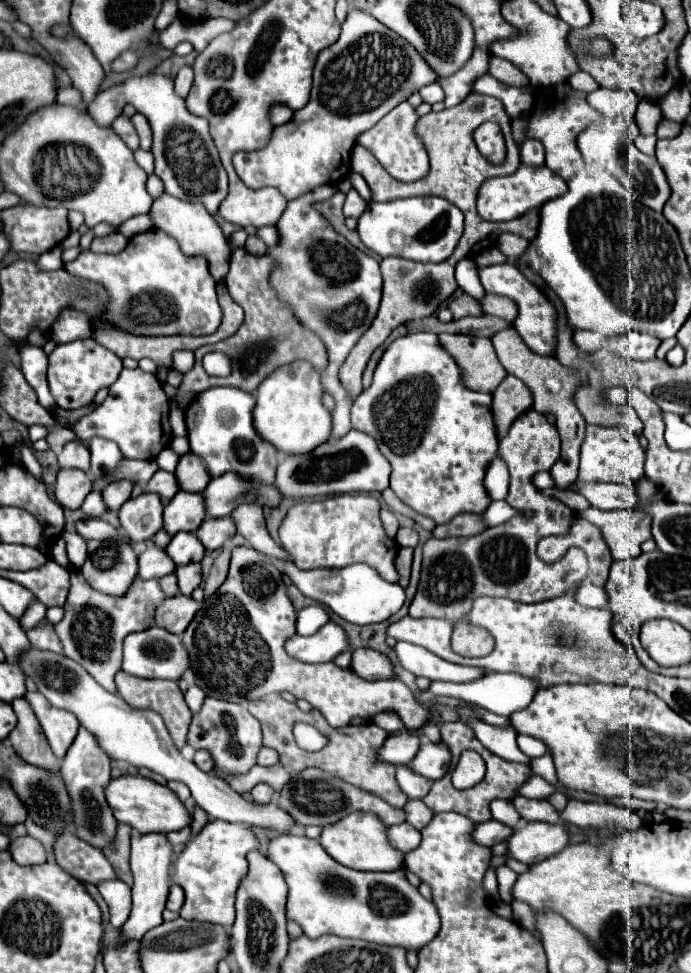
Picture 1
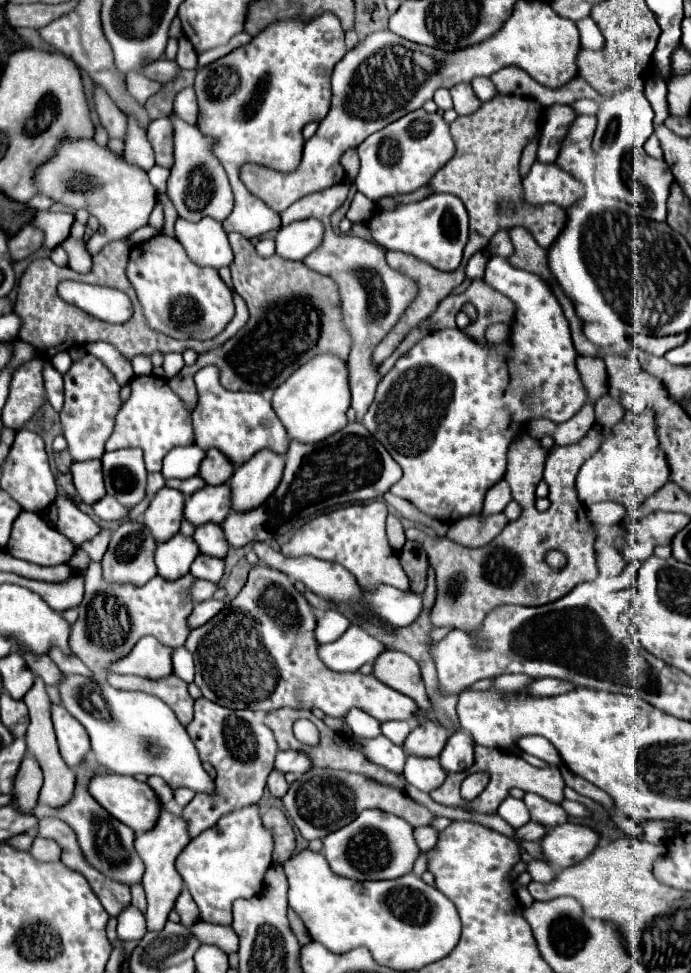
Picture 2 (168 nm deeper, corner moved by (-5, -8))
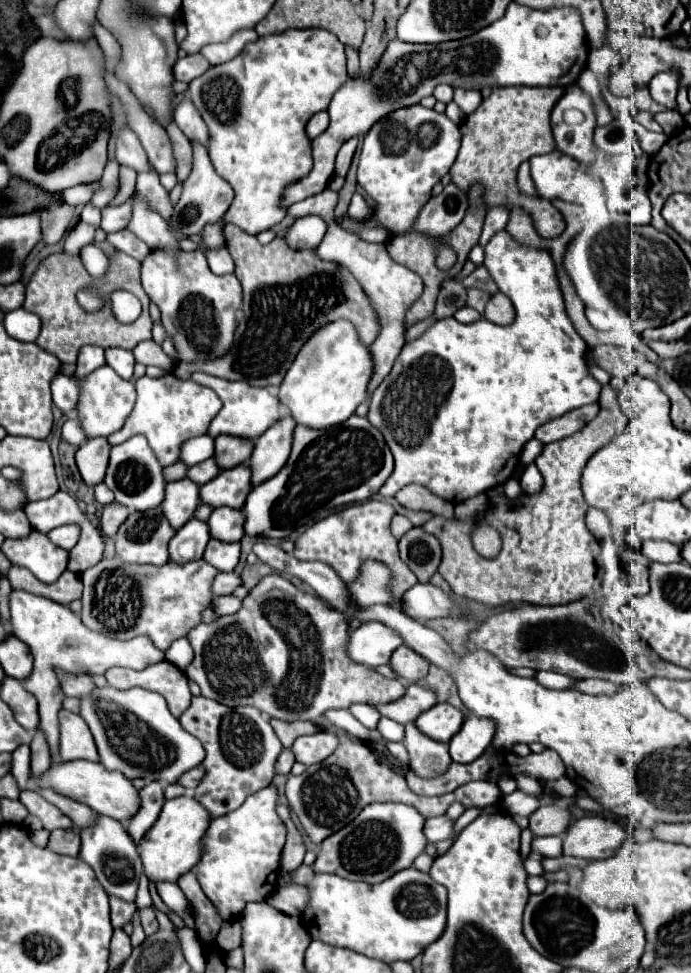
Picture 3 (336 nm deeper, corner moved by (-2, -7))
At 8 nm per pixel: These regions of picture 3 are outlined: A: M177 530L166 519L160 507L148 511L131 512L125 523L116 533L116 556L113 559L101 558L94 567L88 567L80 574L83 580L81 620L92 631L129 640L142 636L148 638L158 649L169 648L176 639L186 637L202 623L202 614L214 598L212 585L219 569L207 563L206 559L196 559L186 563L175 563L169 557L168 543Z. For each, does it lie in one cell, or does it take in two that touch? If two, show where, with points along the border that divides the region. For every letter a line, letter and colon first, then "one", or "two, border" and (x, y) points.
A: two, border (116, 555), (124, 562), (163, 564), (169, 561)

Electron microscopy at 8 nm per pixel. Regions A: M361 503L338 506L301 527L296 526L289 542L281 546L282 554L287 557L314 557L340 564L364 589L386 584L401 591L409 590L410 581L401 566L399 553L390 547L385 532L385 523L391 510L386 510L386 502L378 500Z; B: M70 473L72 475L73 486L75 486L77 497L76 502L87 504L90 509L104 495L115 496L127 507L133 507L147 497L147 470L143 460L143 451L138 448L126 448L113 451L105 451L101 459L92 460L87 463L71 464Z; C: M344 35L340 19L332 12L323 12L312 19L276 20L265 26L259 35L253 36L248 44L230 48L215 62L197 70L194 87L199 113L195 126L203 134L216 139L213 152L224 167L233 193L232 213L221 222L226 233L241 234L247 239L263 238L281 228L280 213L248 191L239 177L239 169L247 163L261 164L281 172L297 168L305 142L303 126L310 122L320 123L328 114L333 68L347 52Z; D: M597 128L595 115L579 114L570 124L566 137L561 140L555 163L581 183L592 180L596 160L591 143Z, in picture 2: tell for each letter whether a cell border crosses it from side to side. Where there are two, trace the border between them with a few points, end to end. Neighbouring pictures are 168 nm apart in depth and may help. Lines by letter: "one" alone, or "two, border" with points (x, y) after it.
A: one
B: two, border (101, 459), (100, 471), (104, 491), (107, 494)
C: one
D: one

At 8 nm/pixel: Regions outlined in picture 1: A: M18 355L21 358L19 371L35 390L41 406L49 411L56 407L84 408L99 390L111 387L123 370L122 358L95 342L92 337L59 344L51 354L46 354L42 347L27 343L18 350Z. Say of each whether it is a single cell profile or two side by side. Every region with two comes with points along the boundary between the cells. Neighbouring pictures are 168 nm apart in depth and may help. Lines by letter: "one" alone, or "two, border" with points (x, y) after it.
A: two, border (48, 354), (47, 382), (56, 406)

